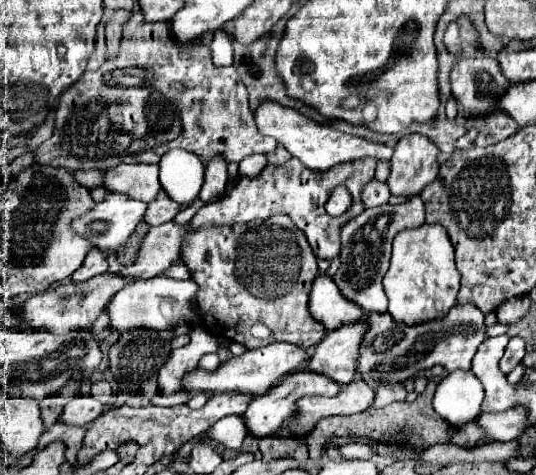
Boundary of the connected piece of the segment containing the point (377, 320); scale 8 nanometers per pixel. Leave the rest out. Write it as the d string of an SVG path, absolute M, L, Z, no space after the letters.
M454 305L450 313L438 321L426 325L398 325L388 313L366 315L366 333L358 351L358 373L368 385L404 383L414 377L416 371L442 365L448 371L470 371L472 357L478 345L486 339L484 315L474 305Z

